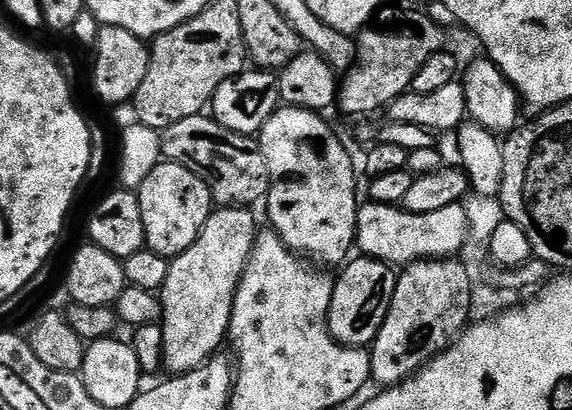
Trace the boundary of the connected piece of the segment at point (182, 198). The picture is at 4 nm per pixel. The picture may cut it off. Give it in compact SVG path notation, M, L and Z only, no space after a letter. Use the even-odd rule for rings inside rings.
M160 161L159 165L153 168L153 172L149 172L149 176L145 176L137 193L146 249L168 260L176 258L178 254L185 252L193 245L201 228L205 228L205 220L209 220L213 209L209 188L197 176L193 176L193 172L189 172L189 168L181 168L181 164L176 162Z

